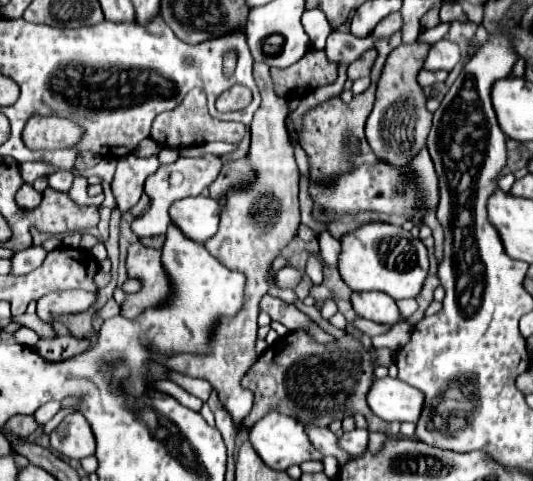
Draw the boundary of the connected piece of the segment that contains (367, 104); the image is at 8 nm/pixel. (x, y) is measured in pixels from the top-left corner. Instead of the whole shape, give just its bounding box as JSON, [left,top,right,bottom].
[301,30,401,179]

